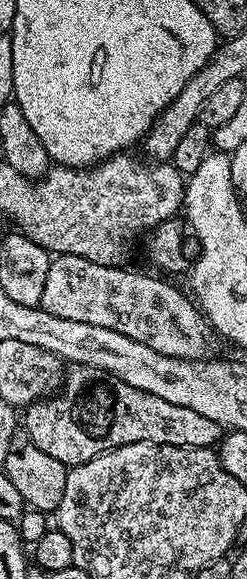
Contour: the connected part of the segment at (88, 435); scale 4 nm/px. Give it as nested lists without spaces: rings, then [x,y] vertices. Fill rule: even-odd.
[[[90,366],[68,367],[61,391],[54,398],[42,397],[41,401],[33,402],[23,410],[23,430],[38,448],[43,448],[47,456],[55,456],[67,468],[83,465],[100,454],[106,454],[127,444],[150,442],[156,446],[204,446],[213,448],[223,437],[223,427],[215,424],[215,420],[207,420],[207,416],[199,416],[199,412],[191,412],[191,408],[183,408],[179,404],[171,404],[159,396],[151,396],[151,392],[143,392],[139,388],[131,388],[123,380]]]

